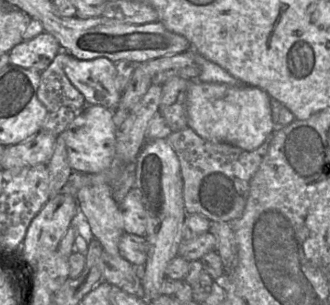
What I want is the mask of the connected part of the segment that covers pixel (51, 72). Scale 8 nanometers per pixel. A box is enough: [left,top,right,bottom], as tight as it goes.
[37,51,86,112]

